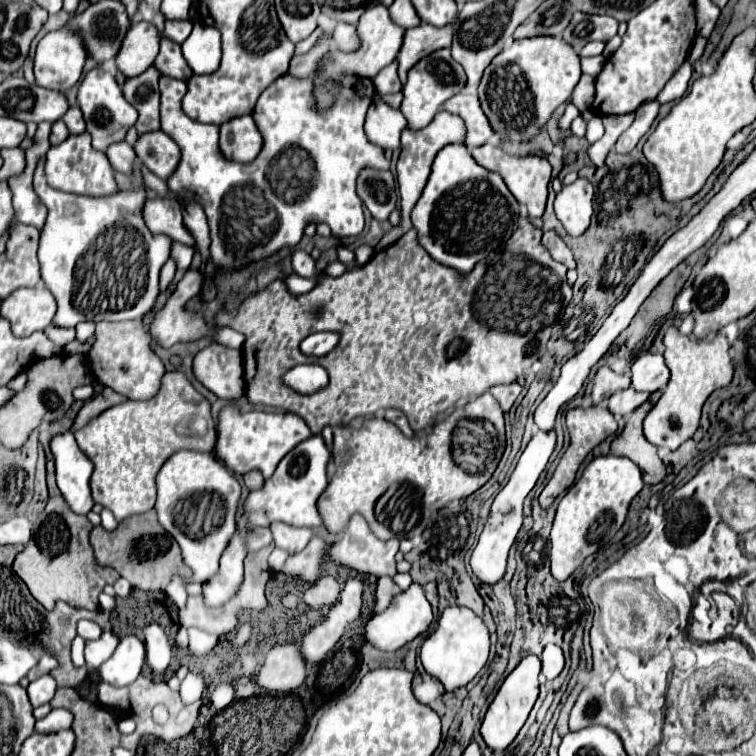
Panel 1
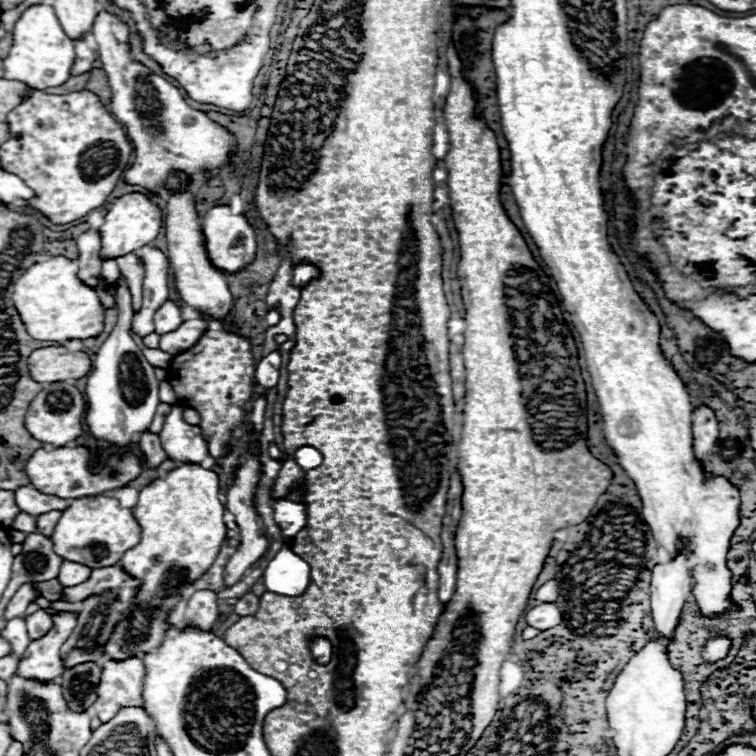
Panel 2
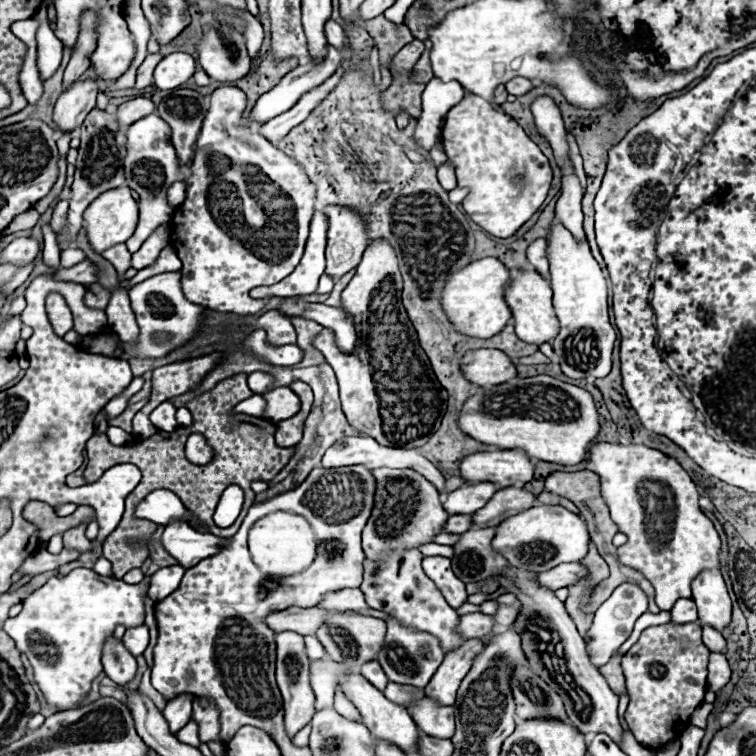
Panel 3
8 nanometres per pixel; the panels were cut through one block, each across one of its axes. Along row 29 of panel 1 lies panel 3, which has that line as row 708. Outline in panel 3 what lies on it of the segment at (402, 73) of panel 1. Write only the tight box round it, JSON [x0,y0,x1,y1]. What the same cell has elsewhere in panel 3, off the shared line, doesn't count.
[408,698,456,740]

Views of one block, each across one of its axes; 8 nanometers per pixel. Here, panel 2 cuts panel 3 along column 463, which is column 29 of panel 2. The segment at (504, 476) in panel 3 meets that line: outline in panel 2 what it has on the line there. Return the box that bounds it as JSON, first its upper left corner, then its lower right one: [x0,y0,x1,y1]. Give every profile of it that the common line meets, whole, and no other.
[26,446,142,498]

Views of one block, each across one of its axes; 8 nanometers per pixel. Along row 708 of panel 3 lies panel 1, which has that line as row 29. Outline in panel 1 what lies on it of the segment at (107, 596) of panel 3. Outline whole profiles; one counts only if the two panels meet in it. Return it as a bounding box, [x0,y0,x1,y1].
[36,28,86,92]

